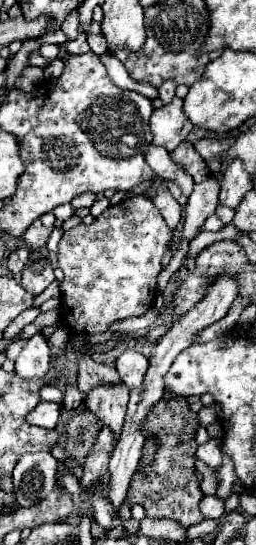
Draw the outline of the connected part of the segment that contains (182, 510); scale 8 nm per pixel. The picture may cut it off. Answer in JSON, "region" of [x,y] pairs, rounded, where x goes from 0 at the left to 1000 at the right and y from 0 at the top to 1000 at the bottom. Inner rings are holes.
{"region":[[[645,717],[637,732],[590,750],[590,761],[559,772],[551,794],[559,802],[613,802],[613,831],[574,861],[559,868],[527,868],[504,908],[496,908],[496,927],[559,927],[566,949],[652,949],[715,967],[746,967],[762,960],[785,960],[801,949],[777,934],[785,916],[801,912],[777,883],[762,875],[762,846],[770,846],[770,813],[762,813],[762,794],[777,787],[777,765],[770,758],[746,754],[738,739],[723,728],[676,725]]]}

